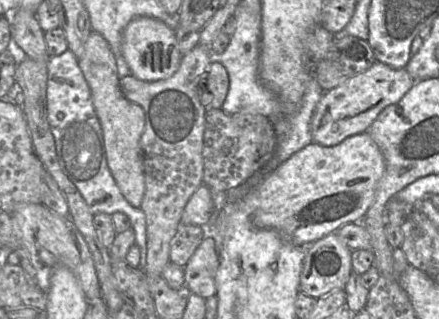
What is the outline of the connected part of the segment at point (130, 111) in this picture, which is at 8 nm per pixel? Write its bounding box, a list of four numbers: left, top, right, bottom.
[77,31,145,208]

